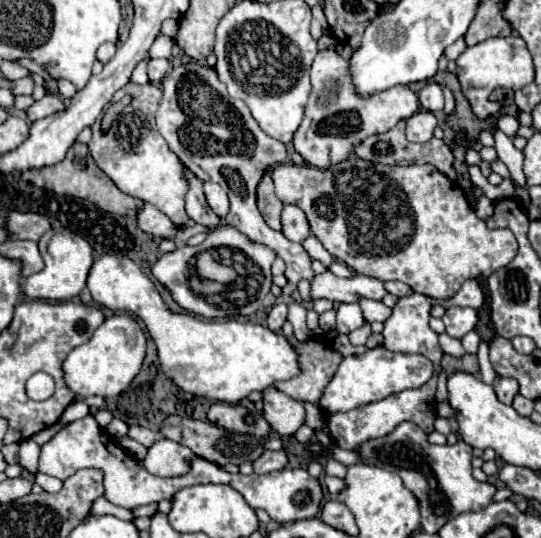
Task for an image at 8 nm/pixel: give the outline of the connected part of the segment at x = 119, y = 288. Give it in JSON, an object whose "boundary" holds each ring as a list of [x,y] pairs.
{"boundary":[[[102,255],[100,259],[96,259],[90,269],[90,275],[88,275],[88,289],[90,289],[96,305],[112,309],[112,311],[130,313],[144,321],[144,325],[158,349],[160,371],[186,393],[206,397],[212,401],[222,401],[222,403],[238,403],[252,391],[264,391],[266,387],[272,387],[276,381],[290,379],[300,373],[296,351],[292,349],[292,345],[286,341],[286,337],[282,333],[272,333],[270,329],[266,329],[262,325],[242,323],[236,319],[204,321],[190,313],[170,311],[166,307],[166,303],[162,301],[160,293],[156,291],[154,283],[140,271],[140,267],[132,259],[128,259],[124,255]]]}

